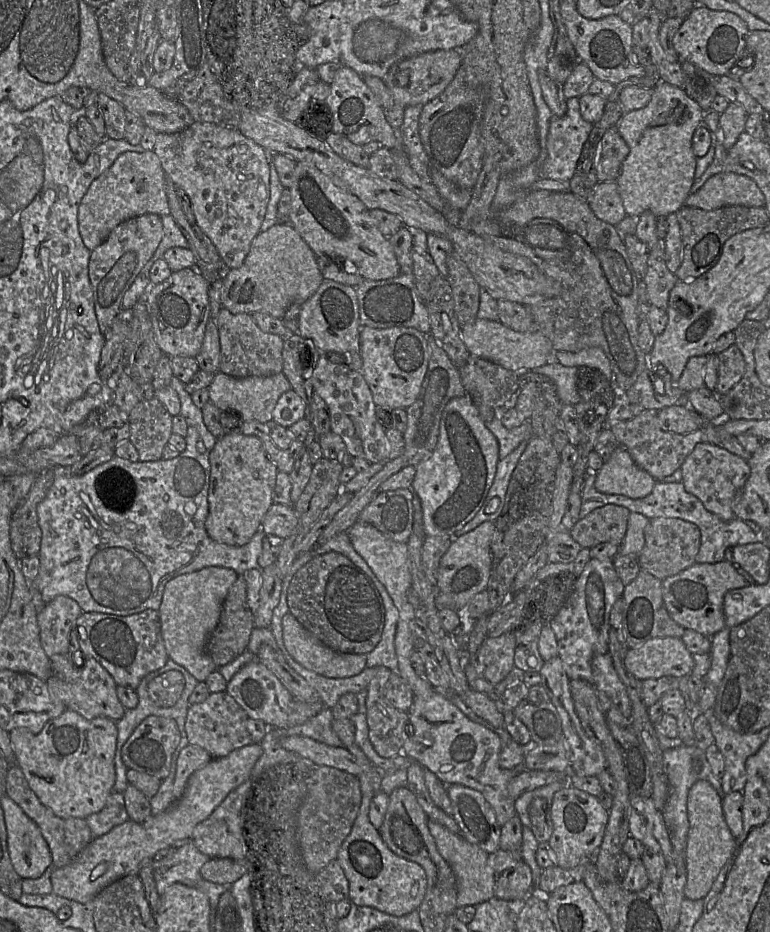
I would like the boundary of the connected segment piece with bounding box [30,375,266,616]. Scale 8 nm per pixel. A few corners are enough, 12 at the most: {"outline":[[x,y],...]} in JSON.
{"outline":[[184,383],[171,459],[54,467],[45,604],[158,611],[172,578],[258,568],[209,537],[217,438]]}

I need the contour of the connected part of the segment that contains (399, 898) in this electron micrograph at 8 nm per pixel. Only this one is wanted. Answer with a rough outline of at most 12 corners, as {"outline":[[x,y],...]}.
{"outline":[[331,725],[356,758],[359,811],[336,858],[349,899],[394,916],[419,909],[418,863],[392,852],[369,820],[383,774],[355,742]]}

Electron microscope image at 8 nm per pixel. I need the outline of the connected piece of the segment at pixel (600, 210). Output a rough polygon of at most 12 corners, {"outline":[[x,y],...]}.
{"outline":[[598,182],[586,201],[613,226],[627,215],[616,182]]}

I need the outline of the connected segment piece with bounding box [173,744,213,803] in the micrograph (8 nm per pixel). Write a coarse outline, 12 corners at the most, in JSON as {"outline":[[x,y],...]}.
{"outline":[[188,744],[181,750],[173,781],[174,803],[189,777],[212,759]]}

